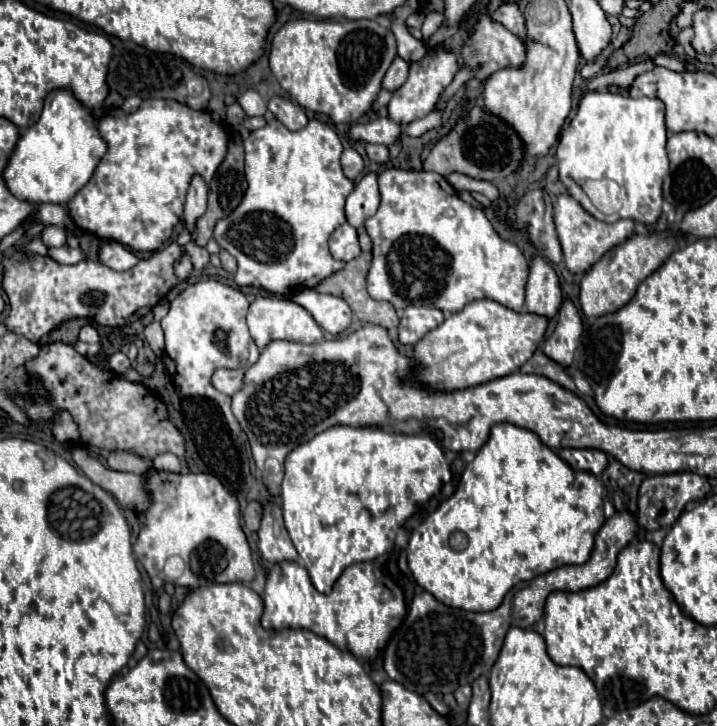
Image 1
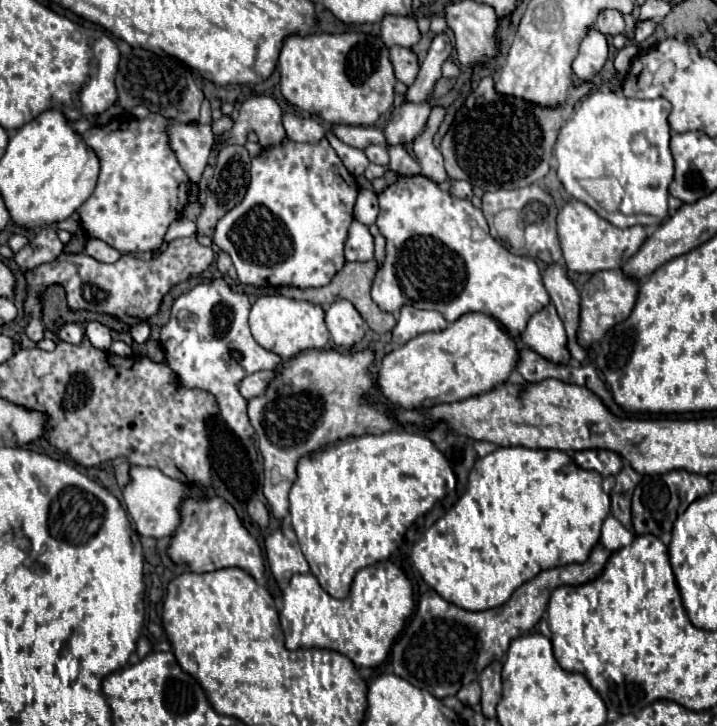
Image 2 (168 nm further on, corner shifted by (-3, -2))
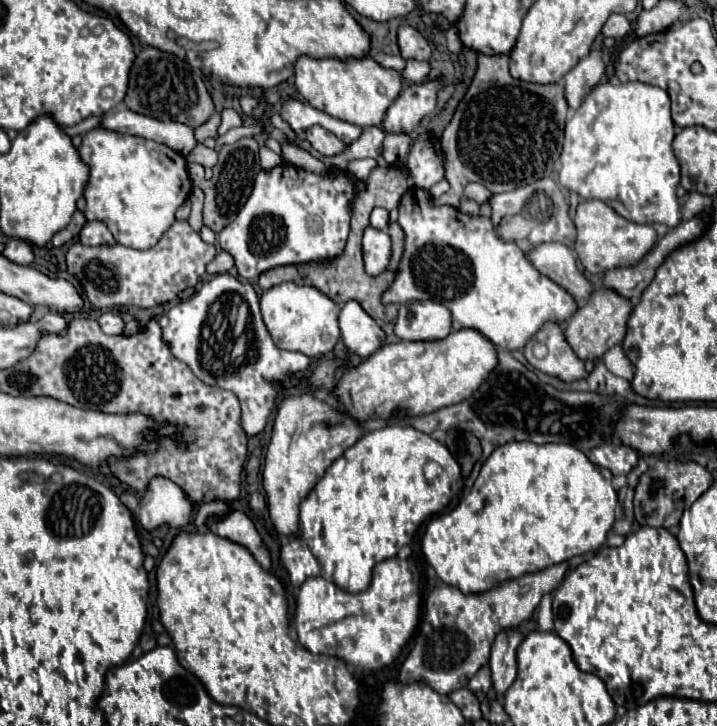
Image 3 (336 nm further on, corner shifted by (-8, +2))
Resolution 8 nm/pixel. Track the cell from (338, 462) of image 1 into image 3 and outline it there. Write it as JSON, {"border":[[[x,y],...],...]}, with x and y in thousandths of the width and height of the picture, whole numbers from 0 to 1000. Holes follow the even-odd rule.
{"border":[[[537,585],[534,591],[509,596],[492,616],[487,616],[439,665],[434,679],[420,690],[420,731],[434,762],[448,778],[448,792],[462,795],[462,800],[484,817],[503,817],[517,800],[517,784],[543,767],[551,767],[554,759],[568,751],[582,726],[615,707],[633,683],[632,672],[640,668],[643,646],[626,618],[604,605],[601,599],[576,591],[573,585]],[[607,635],[618,643],[618,652],[598,663],[590,654],[593,638]]]}

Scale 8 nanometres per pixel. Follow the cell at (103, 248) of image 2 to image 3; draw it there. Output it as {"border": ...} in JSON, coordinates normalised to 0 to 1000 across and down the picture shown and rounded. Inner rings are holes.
{"border":[[[130,304],[130,307],[119,307],[119,313],[113,315],[113,335],[116,337],[160,337],[160,329],[144,307]]]}

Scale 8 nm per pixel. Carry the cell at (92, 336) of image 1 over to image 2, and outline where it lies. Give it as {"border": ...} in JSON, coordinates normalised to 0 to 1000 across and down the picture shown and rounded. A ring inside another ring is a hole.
{"border":[[[128,442],[128,445],[120,448],[120,461],[123,461],[123,467],[126,467],[126,472],[128,472],[131,478],[145,481],[145,483],[148,483],[148,481],[153,478],[153,472],[156,472],[156,467],[153,467],[153,453],[145,450],[145,448],[137,445],[137,442]]]}

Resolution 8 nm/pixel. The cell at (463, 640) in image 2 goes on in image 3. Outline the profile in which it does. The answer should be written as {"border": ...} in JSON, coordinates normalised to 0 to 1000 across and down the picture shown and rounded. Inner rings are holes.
{"border":[[[794,775],[768,778],[752,789],[721,795],[710,803],[671,817],[646,820],[626,806],[607,809],[593,828],[593,850],[579,872],[579,888],[556,921],[556,938],[573,941],[582,935],[596,938],[609,955],[626,957],[635,949],[651,946],[654,935],[682,910],[688,880],[702,866],[721,866],[738,853],[752,833],[755,822],[771,817],[785,800]]]}

